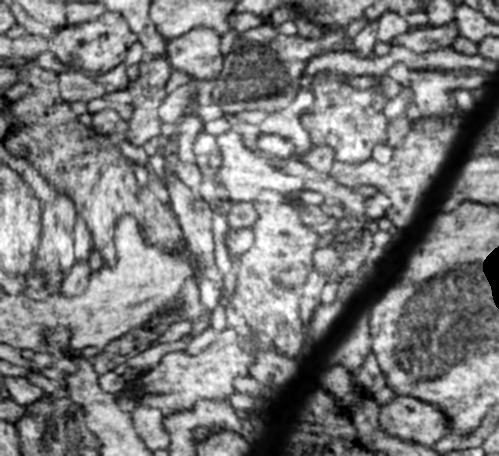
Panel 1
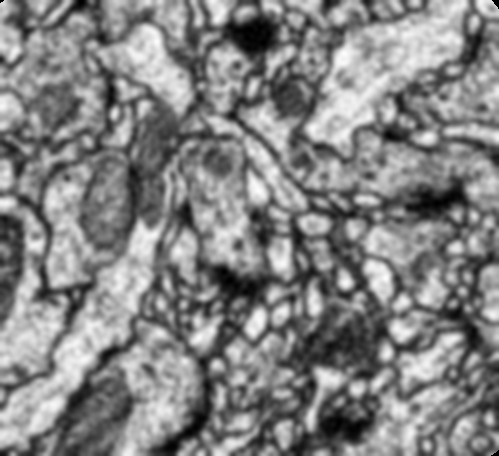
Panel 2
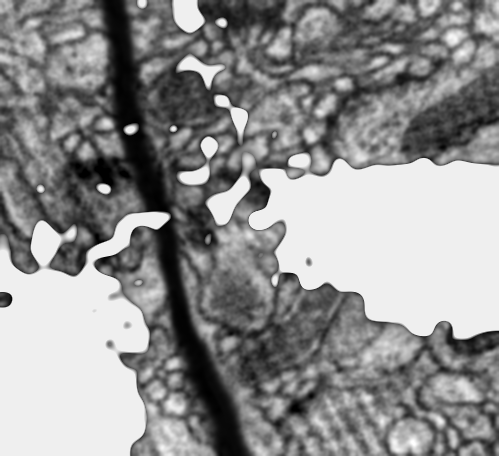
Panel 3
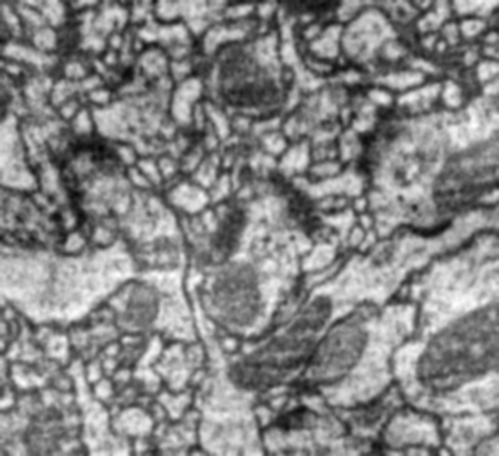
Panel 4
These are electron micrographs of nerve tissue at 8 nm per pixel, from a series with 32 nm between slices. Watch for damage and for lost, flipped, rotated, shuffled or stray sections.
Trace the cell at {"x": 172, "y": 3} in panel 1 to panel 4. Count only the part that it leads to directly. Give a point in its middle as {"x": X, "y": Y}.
{"x": 199, "y": 4}

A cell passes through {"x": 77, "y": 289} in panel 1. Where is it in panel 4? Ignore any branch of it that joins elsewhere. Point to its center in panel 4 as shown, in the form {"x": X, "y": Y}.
{"x": 73, "y": 242}

